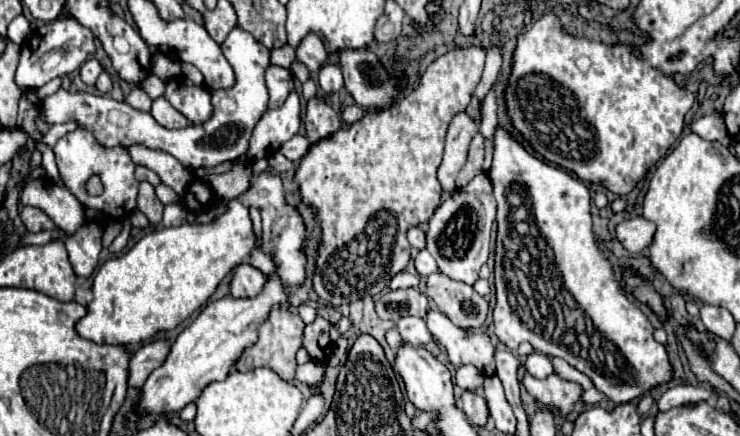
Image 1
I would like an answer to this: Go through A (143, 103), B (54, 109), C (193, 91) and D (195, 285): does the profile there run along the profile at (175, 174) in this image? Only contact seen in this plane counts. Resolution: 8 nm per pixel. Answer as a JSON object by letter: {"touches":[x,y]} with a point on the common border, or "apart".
{"A":"apart","B":{"touches":[165,152]},"C":"apart","D":"apart"}

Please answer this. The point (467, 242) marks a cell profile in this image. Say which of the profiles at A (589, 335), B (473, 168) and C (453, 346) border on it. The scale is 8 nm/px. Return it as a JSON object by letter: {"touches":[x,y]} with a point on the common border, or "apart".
{"A":{"touches":[490,166]},"B":{"touches":[481,169]},"C":"apart"}

